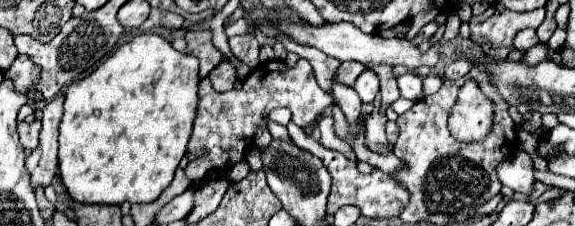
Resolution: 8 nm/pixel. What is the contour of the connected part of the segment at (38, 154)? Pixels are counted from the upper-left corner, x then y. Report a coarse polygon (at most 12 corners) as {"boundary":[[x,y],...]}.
{"boundary":[[63,96],[43,110],[39,146],[27,156],[35,186],[57,174],[57,134]]}

